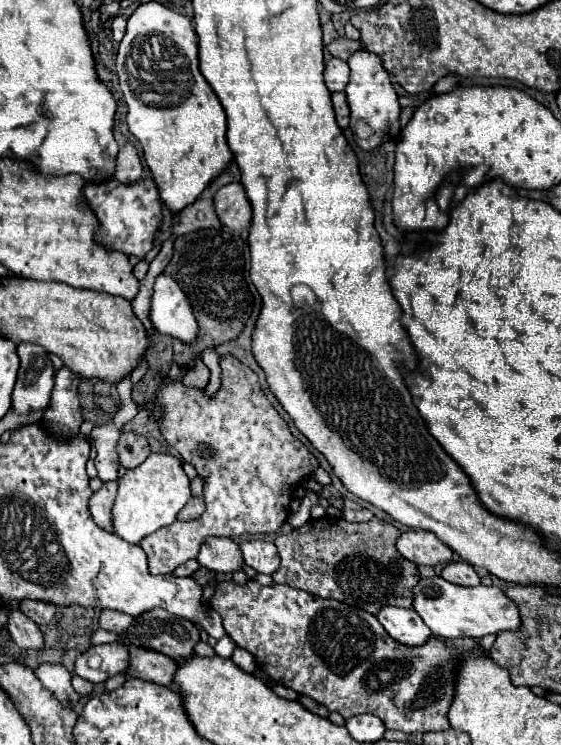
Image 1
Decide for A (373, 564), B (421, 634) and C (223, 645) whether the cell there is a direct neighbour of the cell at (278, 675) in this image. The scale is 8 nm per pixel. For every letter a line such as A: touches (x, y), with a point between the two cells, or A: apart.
A: touches (326, 598)
B: touches (398, 640)
C: touches (232, 639)

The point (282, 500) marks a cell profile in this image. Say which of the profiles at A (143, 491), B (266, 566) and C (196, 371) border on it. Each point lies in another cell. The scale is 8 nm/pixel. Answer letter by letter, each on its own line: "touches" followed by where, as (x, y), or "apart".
A: touches (157, 530)
B: touches (253, 536)
C: touches (190, 385)

